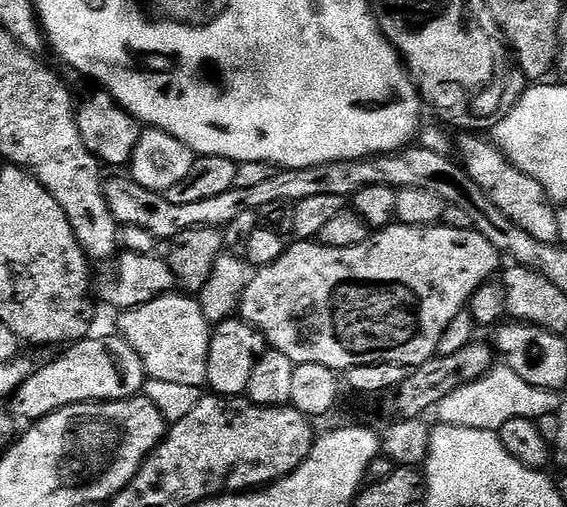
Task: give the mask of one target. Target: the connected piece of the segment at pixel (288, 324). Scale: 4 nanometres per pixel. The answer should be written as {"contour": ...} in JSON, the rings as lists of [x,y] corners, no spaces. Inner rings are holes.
{"contour":[[[394,222],[387,228],[374,231],[367,242],[350,248],[332,248],[313,240],[303,240],[290,243],[285,253],[275,262],[271,262],[271,266],[258,268],[250,275],[249,285],[245,287],[245,293],[241,299],[239,316],[240,319],[255,325],[265,335],[268,347],[272,351],[287,354],[287,358],[291,358],[291,362],[295,365],[318,364],[327,366],[332,372],[338,374],[345,374],[353,367],[377,363],[401,364],[408,370],[412,370],[434,357],[439,346],[439,338],[443,338],[455,314],[466,311],[475,290],[479,290],[481,284],[487,283],[498,275],[497,267],[500,264],[503,264],[501,253],[495,246],[491,246],[491,242],[487,242],[487,238],[483,238],[483,234],[479,234],[473,228],[461,229],[448,226],[416,228]]]}

